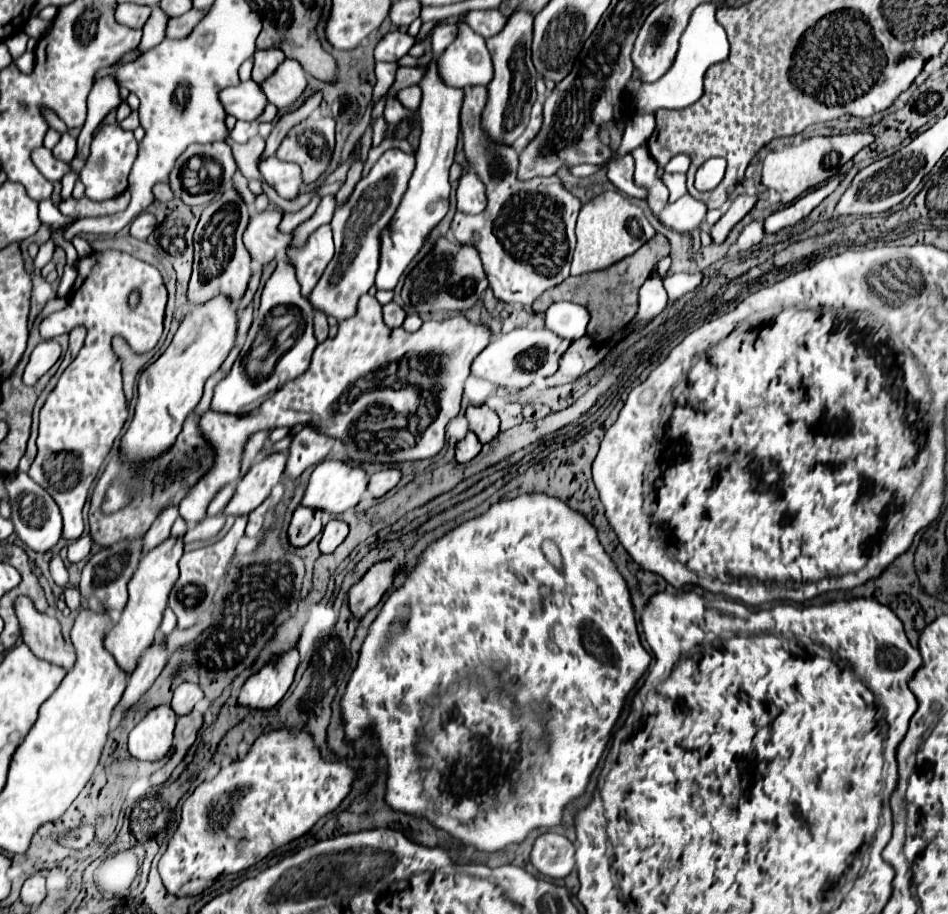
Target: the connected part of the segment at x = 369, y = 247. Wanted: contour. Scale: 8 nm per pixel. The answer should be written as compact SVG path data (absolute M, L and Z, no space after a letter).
M389 149L373 165L369 175L355 185L349 199L335 207L331 219L335 237L335 257L331 259L313 293L309 295L309 303L313 305L313 309L319 309L327 317L335 317L337 321L345 321L355 315L359 297L365 295L375 281L375 273L379 267L381 229L391 221L407 189L407 181L411 179L413 169L415 155L403 153L401 149Z

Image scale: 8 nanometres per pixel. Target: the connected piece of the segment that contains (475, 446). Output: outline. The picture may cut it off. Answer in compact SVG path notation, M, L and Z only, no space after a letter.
M469 431L469 433L465 435L465 439L461 439L461 441L457 443L455 459L457 459L459 463L467 463L467 461L475 459L475 457L479 455L479 451L481 451L481 443L479 443L479 439L475 437L473 431Z

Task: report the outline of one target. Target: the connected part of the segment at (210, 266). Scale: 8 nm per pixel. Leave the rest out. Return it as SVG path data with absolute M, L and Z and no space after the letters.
M227 189L217 201L209 203L203 209L203 215L195 229L195 261L193 275L187 287L187 303L191 307L203 305L205 301L211 301L217 295L225 295L233 303L243 297L251 277L251 257L241 239L247 223L247 205L233 189Z

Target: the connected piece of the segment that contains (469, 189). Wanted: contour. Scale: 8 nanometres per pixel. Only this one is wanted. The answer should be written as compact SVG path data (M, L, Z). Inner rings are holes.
M465 173L457 187L457 209L463 213L481 213L487 205L485 185L475 173Z

